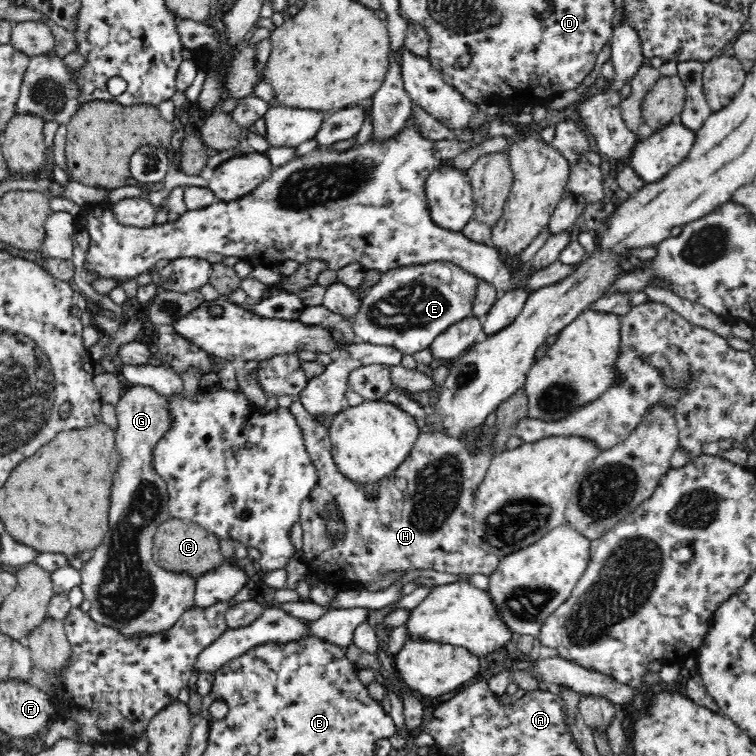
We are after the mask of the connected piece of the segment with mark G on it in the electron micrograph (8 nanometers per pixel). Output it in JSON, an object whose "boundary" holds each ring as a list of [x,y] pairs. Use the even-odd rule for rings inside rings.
{"boundary":[[[131,384],[129,387],[126,387],[121,392],[118,402],[115,404],[115,411],[117,416],[118,425],[115,428],[116,436],[116,446],[122,454],[122,464],[118,466],[116,470],[116,478],[114,478],[114,488],[112,488],[112,506],[110,506],[110,530],[106,532],[104,536],[104,544],[100,544],[96,550],[90,556],[90,559],[86,560],[83,564],[83,567],[79,570],[81,576],[81,586],[79,587],[84,594],[84,598],[89,600],[91,603],[91,608],[89,610],[89,615],[92,619],[98,621],[98,623],[106,624],[108,626],[114,626],[122,633],[130,636],[137,635],[138,633],[144,632],[146,635],[152,635],[154,633],[165,631],[167,628],[170,628],[177,620],[186,612],[190,610],[195,604],[195,591],[196,591],[196,577],[192,574],[167,574],[166,570],[160,568],[153,561],[153,536],[156,534],[157,527],[164,522],[167,522],[171,519],[169,512],[169,495],[167,492],[166,483],[162,481],[160,476],[156,475],[156,470],[153,467],[153,450],[156,443],[172,428],[174,424],[174,415],[170,411],[170,400],[171,397],[162,394],[161,392],[156,391],[152,387],[148,387],[142,384]]]}

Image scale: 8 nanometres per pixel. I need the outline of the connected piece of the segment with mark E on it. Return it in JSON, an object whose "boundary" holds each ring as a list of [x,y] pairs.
{"boundary":[[[446,261],[386,270],[386,272],[381,272],[378,282],[367,288],[359,297],[357,311],[351,316],[351,330],[362,342],[391,346],[405,355],[413,355],[415,352],[430,347],[436,336],[442,334],[452,324],[473,316],[472,306],[480,280],[481,278],[470,274],[466,269]]]}

